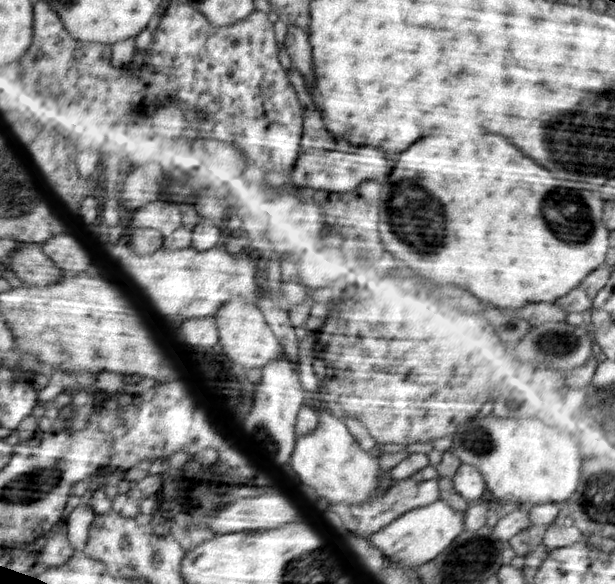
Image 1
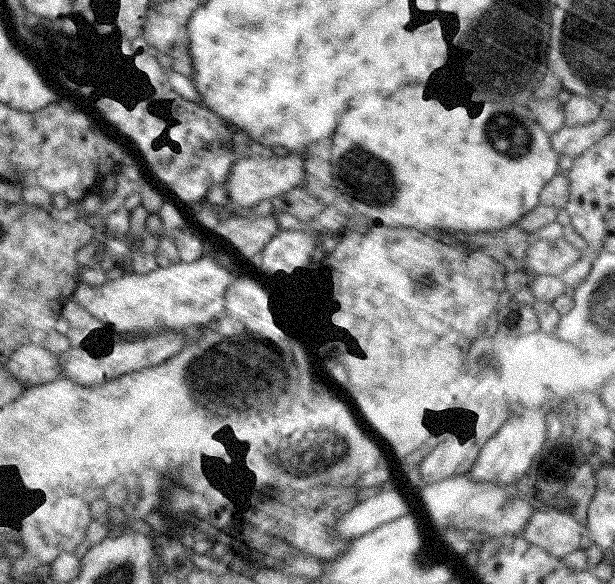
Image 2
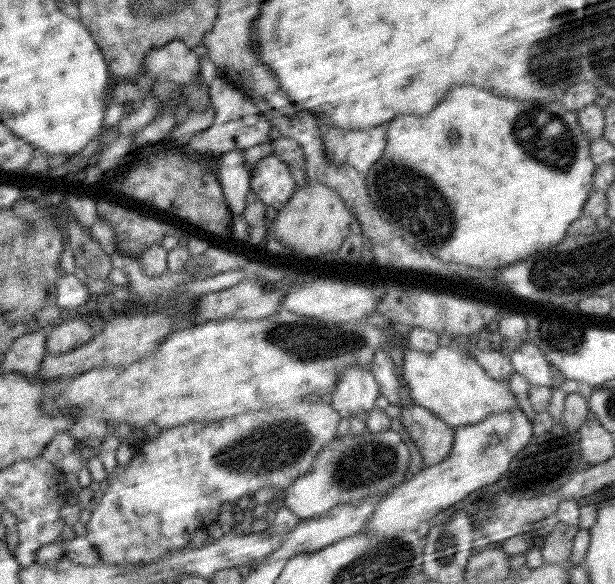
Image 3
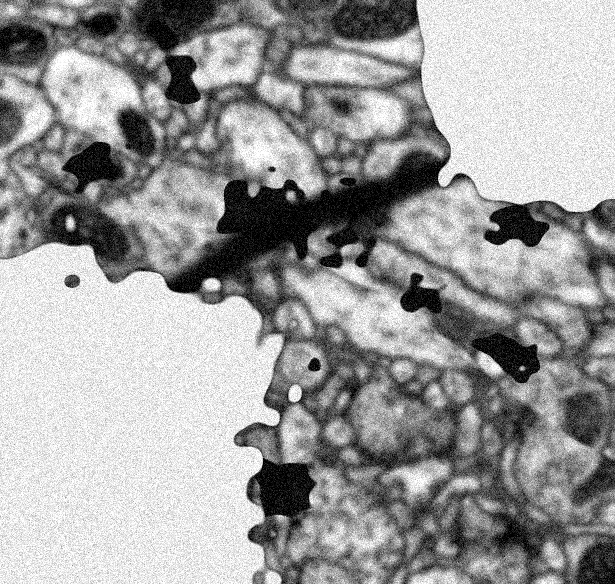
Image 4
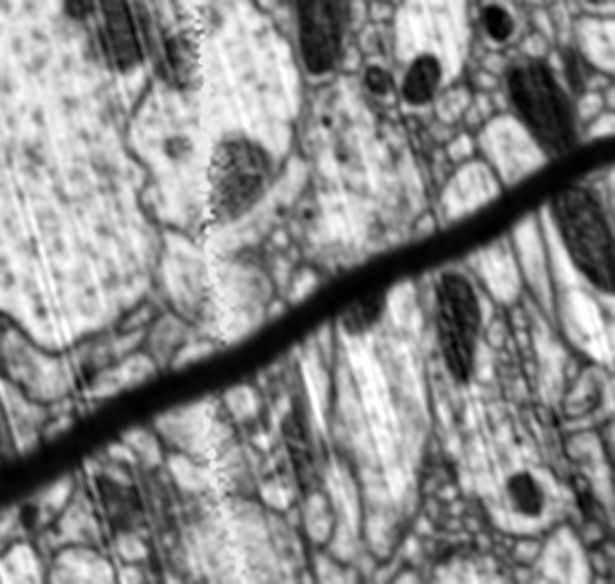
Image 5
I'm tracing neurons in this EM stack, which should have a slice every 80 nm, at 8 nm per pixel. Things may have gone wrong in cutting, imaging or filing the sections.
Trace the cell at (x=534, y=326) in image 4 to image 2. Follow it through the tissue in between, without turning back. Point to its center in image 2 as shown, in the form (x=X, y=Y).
(x=34, y=367)

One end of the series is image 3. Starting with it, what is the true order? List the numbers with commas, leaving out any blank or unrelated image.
3, 5, 4, 1, 2

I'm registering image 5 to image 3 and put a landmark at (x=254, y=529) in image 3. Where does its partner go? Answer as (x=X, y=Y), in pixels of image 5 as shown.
(x=529, y=357)

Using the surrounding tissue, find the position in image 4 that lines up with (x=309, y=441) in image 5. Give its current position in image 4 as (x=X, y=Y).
(x=460, y=312)

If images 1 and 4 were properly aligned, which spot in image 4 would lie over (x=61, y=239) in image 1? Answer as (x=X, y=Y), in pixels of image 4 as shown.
(x=551, y=355)

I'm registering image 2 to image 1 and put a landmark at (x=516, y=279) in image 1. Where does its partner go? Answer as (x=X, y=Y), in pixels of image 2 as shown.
(x=490, y=209)

